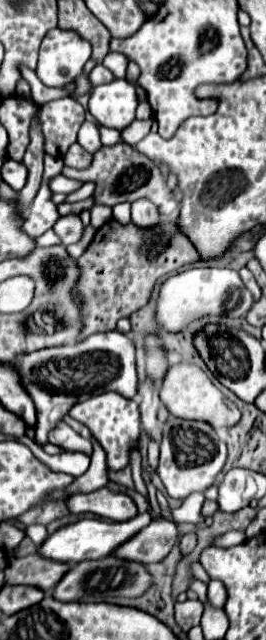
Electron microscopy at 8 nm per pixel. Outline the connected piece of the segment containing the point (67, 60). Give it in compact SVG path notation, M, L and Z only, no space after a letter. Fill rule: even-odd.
M51 29L43 43L41 43L41 51L39 51L39 65L37 65L37 77L49 85L49 87L63 87L69 81L77 81L77 89L73 91L75 95L87 93L91 91L91 83L87 77L83 77L83 67L91 57L91 45L89 41L85 41L79 33L69 31L69 29Z

